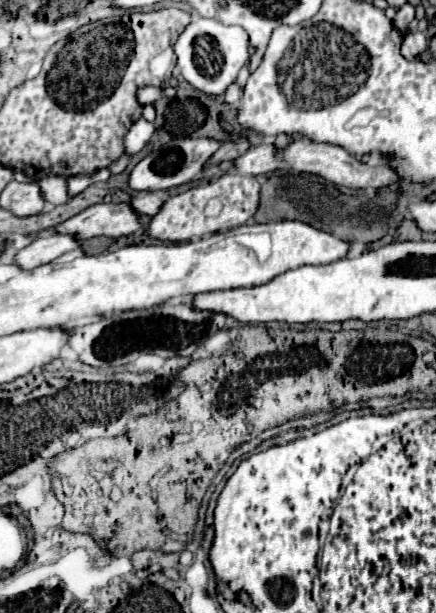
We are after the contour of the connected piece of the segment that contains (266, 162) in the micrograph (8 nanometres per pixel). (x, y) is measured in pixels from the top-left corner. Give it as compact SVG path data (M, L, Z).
M302 137L296 138L292 144L284 146L284 148L276 148L274 144L258 144L254 148L250 148L246 154L238 156L234 160L234 168L238 174L250 174L250 176L262 176L268 172L276 172L282 168L294 168L300 172L310 172L316 176L326 178L328 182L334 182L338 186L348 186L348 188L384 188L396 180L400 180L386 164L362 164L356 156L348 154L346 150L342 150L340 146L332 146L332 144L316 144Z

